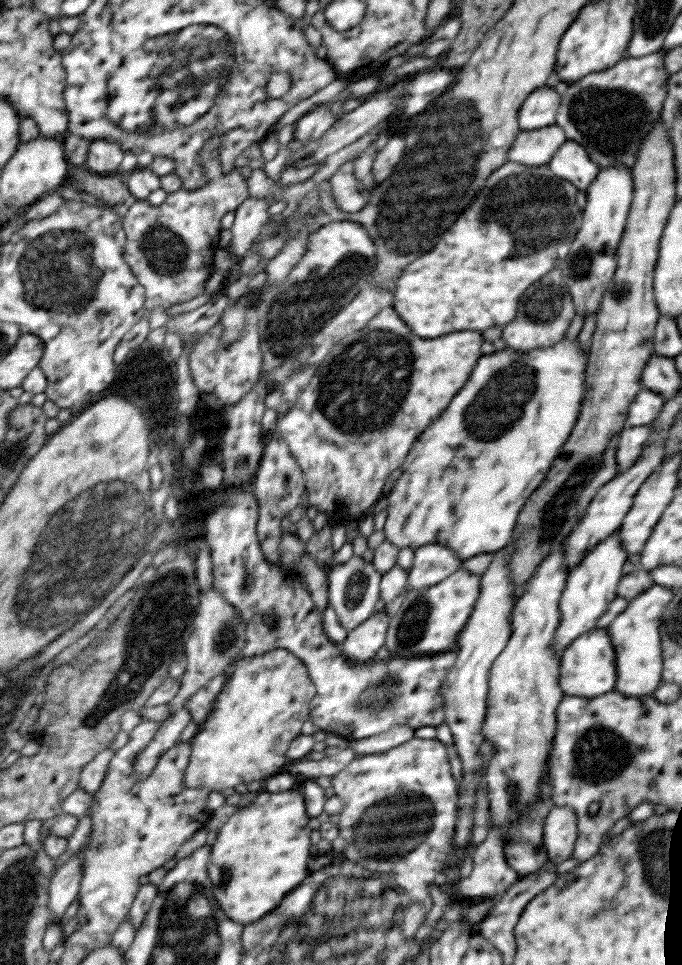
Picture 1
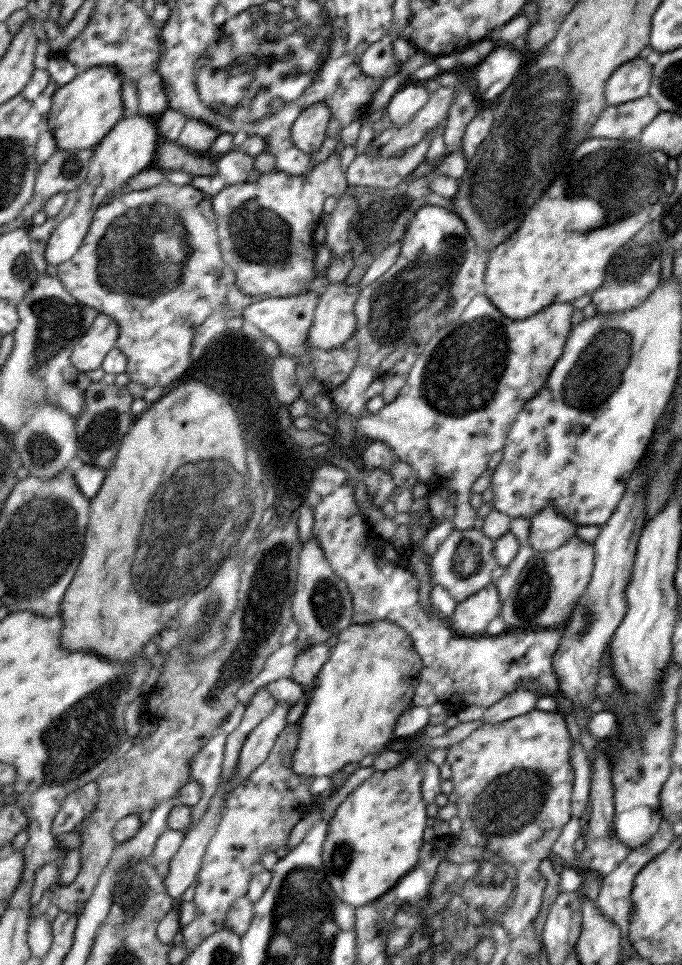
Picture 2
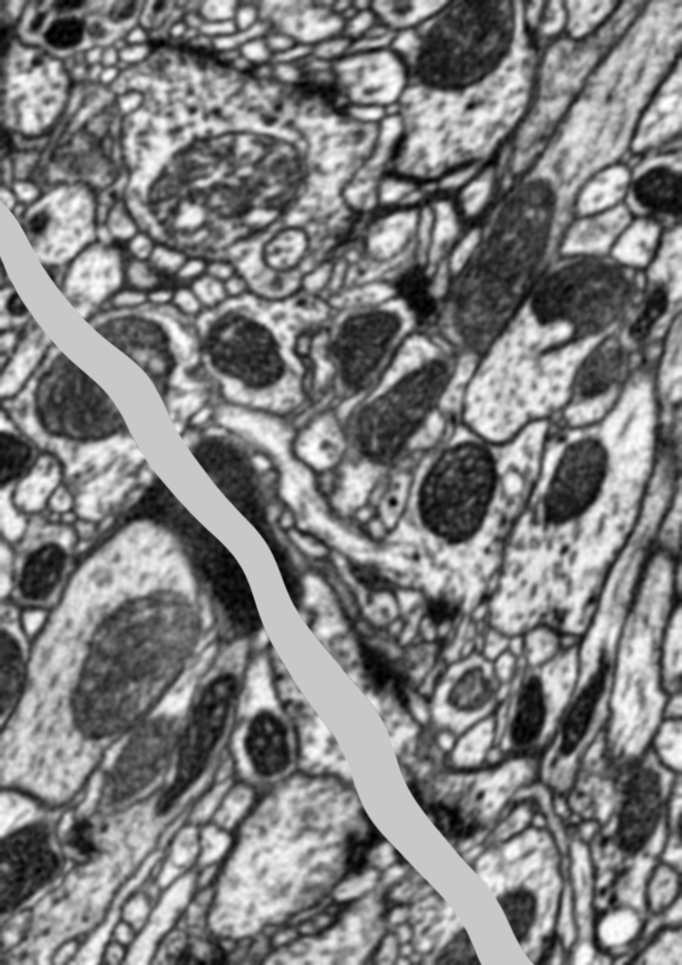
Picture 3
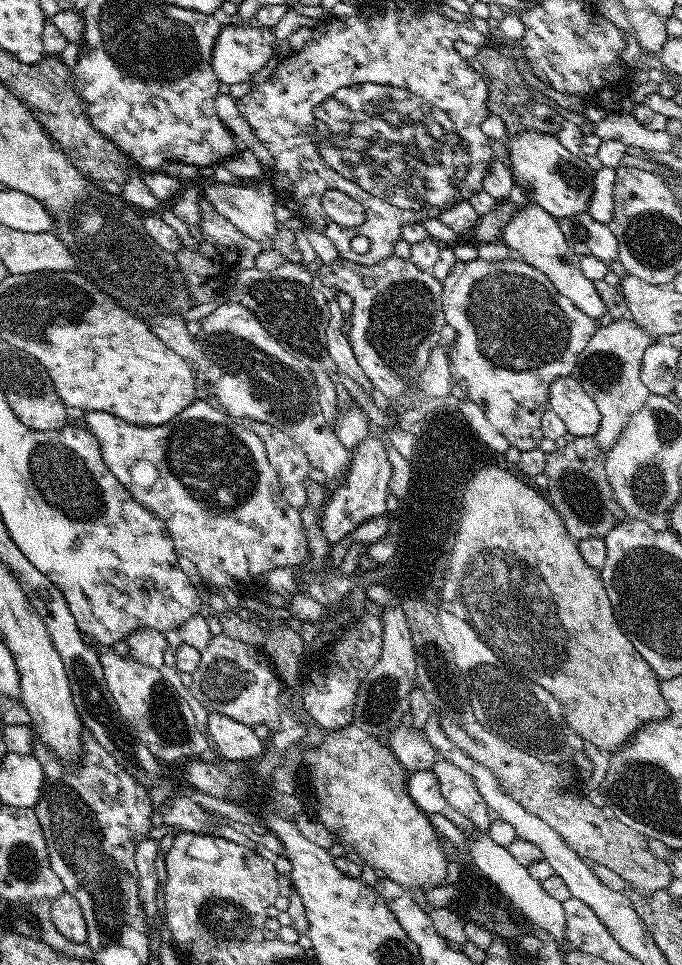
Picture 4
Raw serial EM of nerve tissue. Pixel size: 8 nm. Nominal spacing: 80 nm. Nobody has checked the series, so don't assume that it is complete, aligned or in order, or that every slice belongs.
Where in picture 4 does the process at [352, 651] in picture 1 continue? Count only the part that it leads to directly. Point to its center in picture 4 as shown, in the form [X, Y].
[234, 741]

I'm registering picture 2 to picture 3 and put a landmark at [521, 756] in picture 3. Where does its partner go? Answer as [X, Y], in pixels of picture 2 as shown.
[531, 636]

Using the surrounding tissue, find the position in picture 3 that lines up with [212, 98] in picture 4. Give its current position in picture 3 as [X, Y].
[410, 114]

